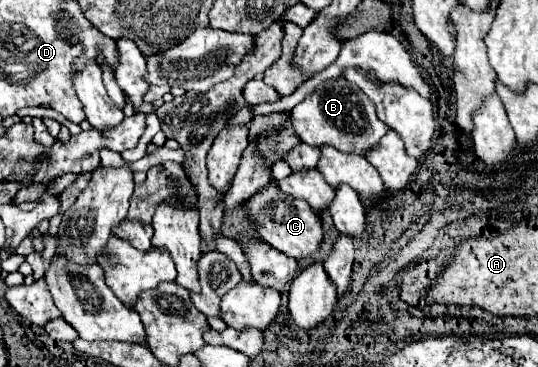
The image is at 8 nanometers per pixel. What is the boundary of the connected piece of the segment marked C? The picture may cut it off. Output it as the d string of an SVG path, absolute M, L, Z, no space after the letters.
M270 186L256 192L246 202L246 208L250 214L250 222L258 226L262 240L266 240L270 246L280 250L282 254L300 260L300 258L310 258L320 250L320 244L324 240L324 228L320 218L312 212L306 200L290 198L288 194L282 194L282 190Z

